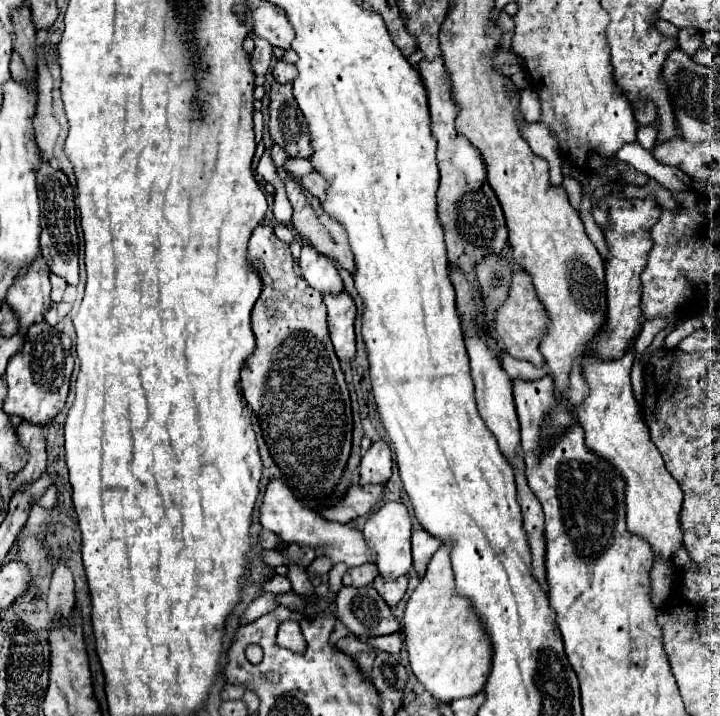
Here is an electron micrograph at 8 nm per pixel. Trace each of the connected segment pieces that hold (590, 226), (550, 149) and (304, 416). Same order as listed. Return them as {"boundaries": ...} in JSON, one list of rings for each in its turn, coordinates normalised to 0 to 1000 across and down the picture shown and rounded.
{"boundaries":[[[[814,295],[814,300],[806,300],[806,303],[808,303],[808,309],[811,309],[814,328],[819,331],[819,337],[825,339],[825,345],[831,348],[831,353],[833,353],[836,362],[842,365],[842,359],[844,359],[844,342],[842,342],[842,337],[839,337],[839,325],[836,325],[836,320],[825,311],[819,295]]],[[[722,166],[719,175],[722,175],[722,186],[731,194],[731,200],[736,203],[736,208],[764,228],[764,256],[778,258],[783,250],[778,242],[781,222],[778,222],[778,211],[775,211],[767,183],[761,177],[747,177],[744,172],[733,172],[728,166]]],[[[358,314],[350,323],[344,337],[344,367],[350,367],[364,390],[364,409],[350,434],[356,490],[350,501],[339,507],[336,549],[361,588],[367,616],[381,647],[394,661],[397,677],[422,705],[428,705],[433,714],[442,714],[461,694],[467,677],[472,675],[489,624],[486,554],[478,521],[456,471],[453,429],[447,423],[447,412],[439,412],[439,406],[411,384],[403,345],[381,328],[375,314]]]]}

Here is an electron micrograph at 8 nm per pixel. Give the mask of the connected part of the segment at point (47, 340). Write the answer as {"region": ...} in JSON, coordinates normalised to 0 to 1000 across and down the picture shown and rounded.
{"region":[[[61,446],[47,451],[39,459],[33,487],[19,496],[8,513],[6,529],[11,538],[11,552],[6,557],[6,574],[14,582],[25,580],[47,594],[67,594],[92,563],[100,515],[103,504],[97,496],[97,473],[86,465],[78,465]]]}

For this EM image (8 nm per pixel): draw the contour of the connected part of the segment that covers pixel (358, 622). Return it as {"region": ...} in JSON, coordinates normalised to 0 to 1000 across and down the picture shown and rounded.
{"region":[[[514,817],[500,823],[475,820],[467,831],[467,859],[492,887],[525,890],[556,881],[556,870]]]}

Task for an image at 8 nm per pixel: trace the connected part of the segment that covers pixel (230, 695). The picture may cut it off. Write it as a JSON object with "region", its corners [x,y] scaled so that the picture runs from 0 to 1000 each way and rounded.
{"region":[[[314,957],[308,965],[311,976],[336,976],[336,971],[342,968],[342,957]]]}

